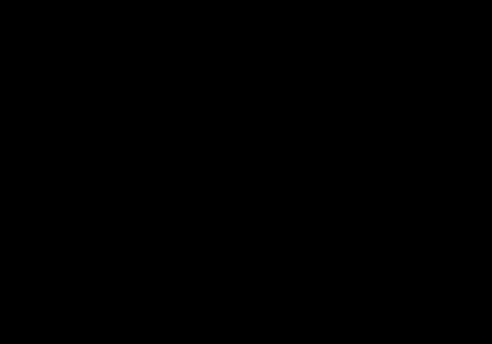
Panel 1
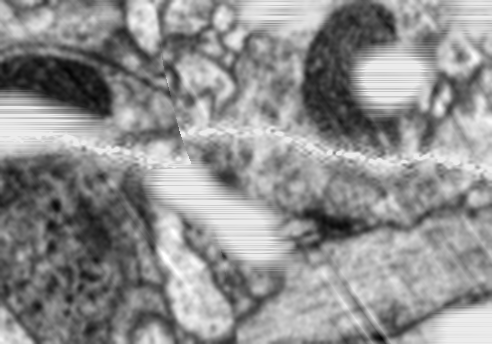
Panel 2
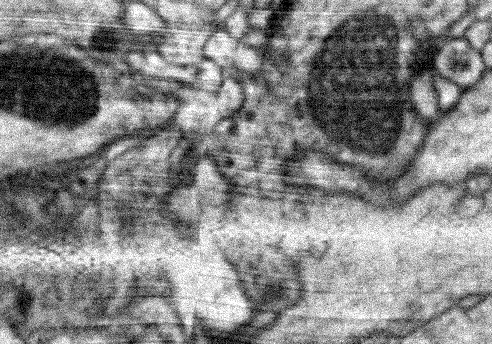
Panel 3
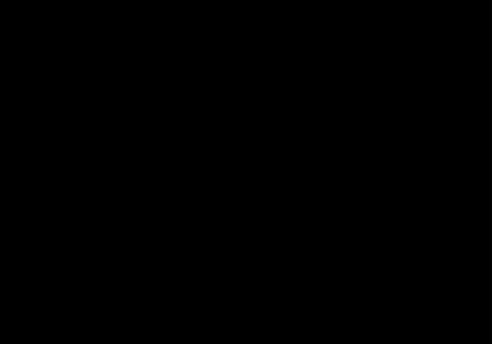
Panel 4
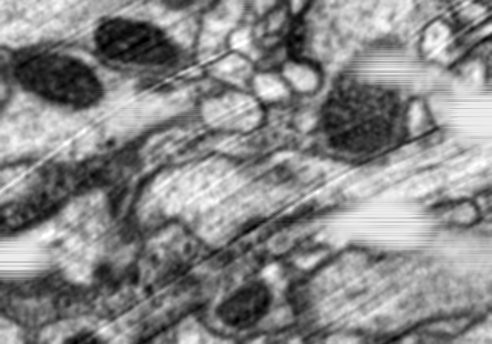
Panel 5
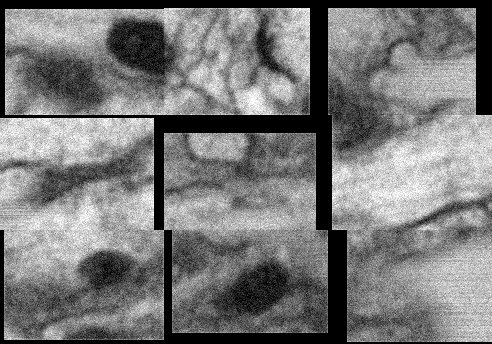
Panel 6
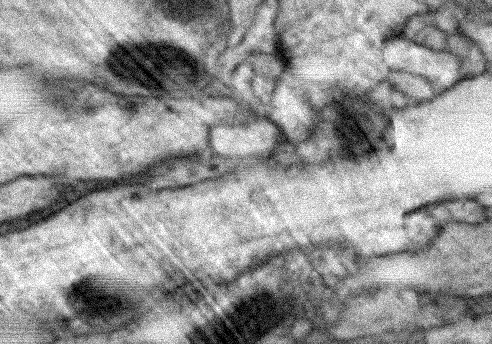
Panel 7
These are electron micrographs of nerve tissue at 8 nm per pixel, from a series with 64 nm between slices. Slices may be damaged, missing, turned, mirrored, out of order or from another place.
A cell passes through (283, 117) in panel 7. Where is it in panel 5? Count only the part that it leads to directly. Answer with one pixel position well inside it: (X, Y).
(273, 91)

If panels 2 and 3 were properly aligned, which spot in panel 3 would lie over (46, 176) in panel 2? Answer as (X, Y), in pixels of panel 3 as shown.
(11, 180)

